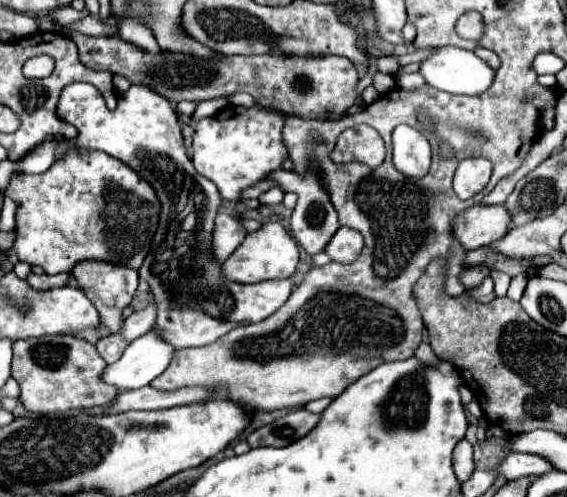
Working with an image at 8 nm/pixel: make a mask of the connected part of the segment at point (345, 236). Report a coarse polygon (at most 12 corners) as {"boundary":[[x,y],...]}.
{"boundary":[[339,226],[325,252],[351,264],[363,248],[357,230]]}

